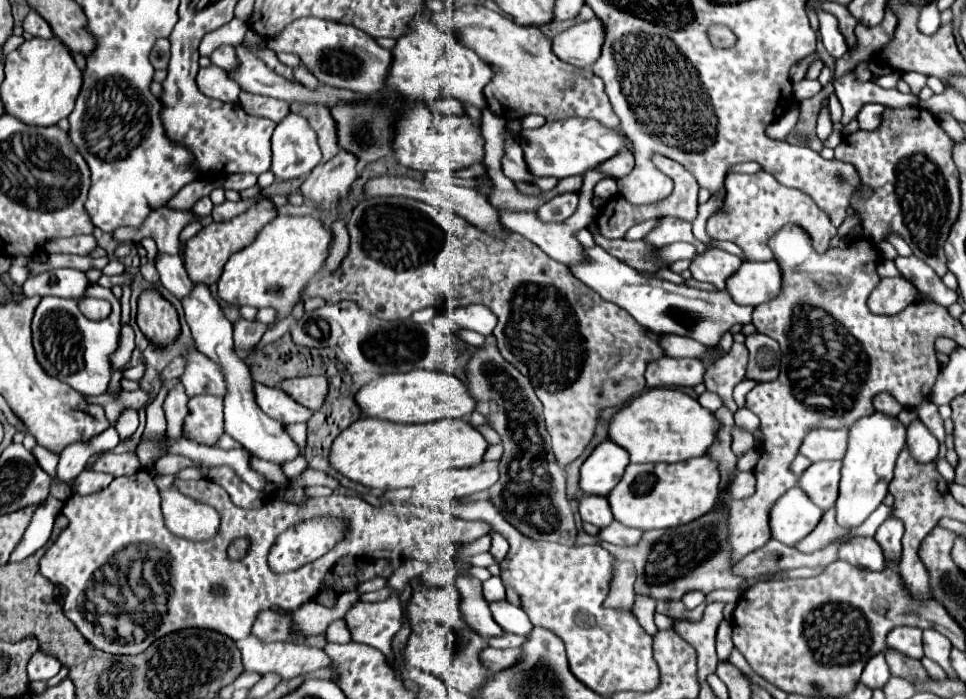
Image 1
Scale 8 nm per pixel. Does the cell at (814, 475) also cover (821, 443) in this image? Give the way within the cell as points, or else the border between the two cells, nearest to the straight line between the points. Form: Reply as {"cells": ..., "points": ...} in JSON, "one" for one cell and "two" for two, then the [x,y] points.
{"cells":"two","points":[[811,463],[827,460],[843,462]]}

